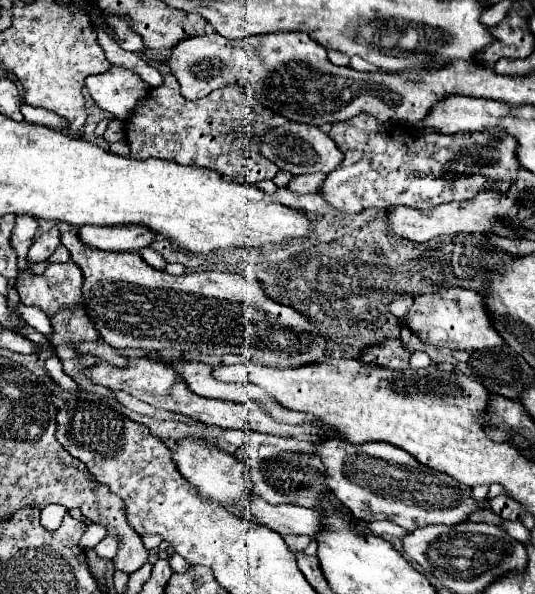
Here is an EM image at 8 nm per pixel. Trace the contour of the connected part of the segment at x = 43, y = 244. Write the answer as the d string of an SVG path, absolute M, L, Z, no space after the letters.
M52 226L48 232L40 234L36 240L34 240L34 246L30 248L28 252L28 260L30 262L42 262L42 260L48 260L48 256L60 246L60 232L58 232L58 226Z

